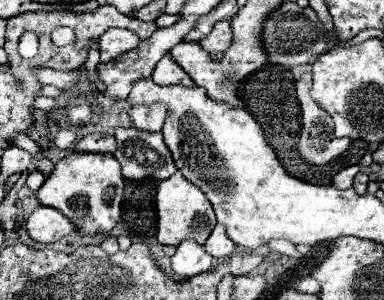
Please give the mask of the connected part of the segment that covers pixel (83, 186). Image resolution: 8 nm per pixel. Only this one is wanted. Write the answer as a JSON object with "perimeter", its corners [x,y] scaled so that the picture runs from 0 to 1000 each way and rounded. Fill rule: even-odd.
{"perimeter":[[[185,510],[159,530],[122,603],[102,623],[96,663],[117,690],[154,697],[206,770],[211,790],[284,777],[315,730],[326,603],[310,537],[294,517]]]}

